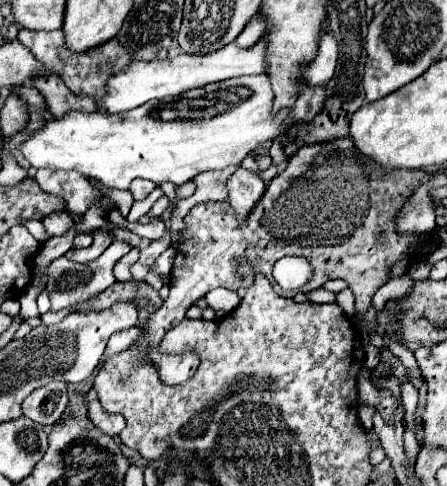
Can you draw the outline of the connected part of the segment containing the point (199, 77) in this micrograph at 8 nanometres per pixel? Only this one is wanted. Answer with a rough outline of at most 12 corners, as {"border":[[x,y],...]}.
{"border":[[266,45],[134,61],[106,83],[108,113],[266,73]]}

